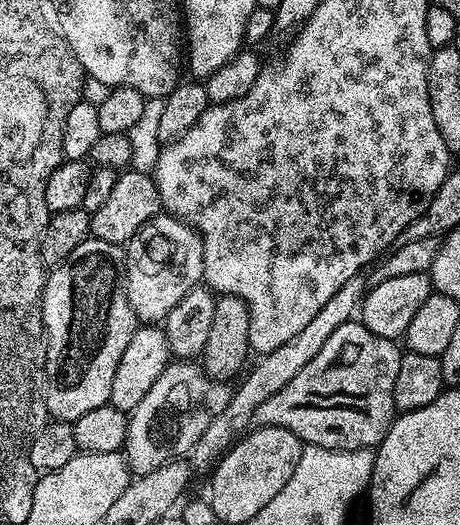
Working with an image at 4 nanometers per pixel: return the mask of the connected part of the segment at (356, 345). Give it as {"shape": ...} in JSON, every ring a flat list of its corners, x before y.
{"shape":[[359,320,342,323,342,327,326,339,322,351,318,351,318,355,314,355,314,359,310,359,310,363,290,379,290,383,286,383,282,391,270,395,270,399,256,409,255,424,286,427,286,431,294,431,304,445,327,449,372,449,387,435,398,413,394,403,394,382,401,352,401,346,393,338,374,335,374,331,360,324]]}

